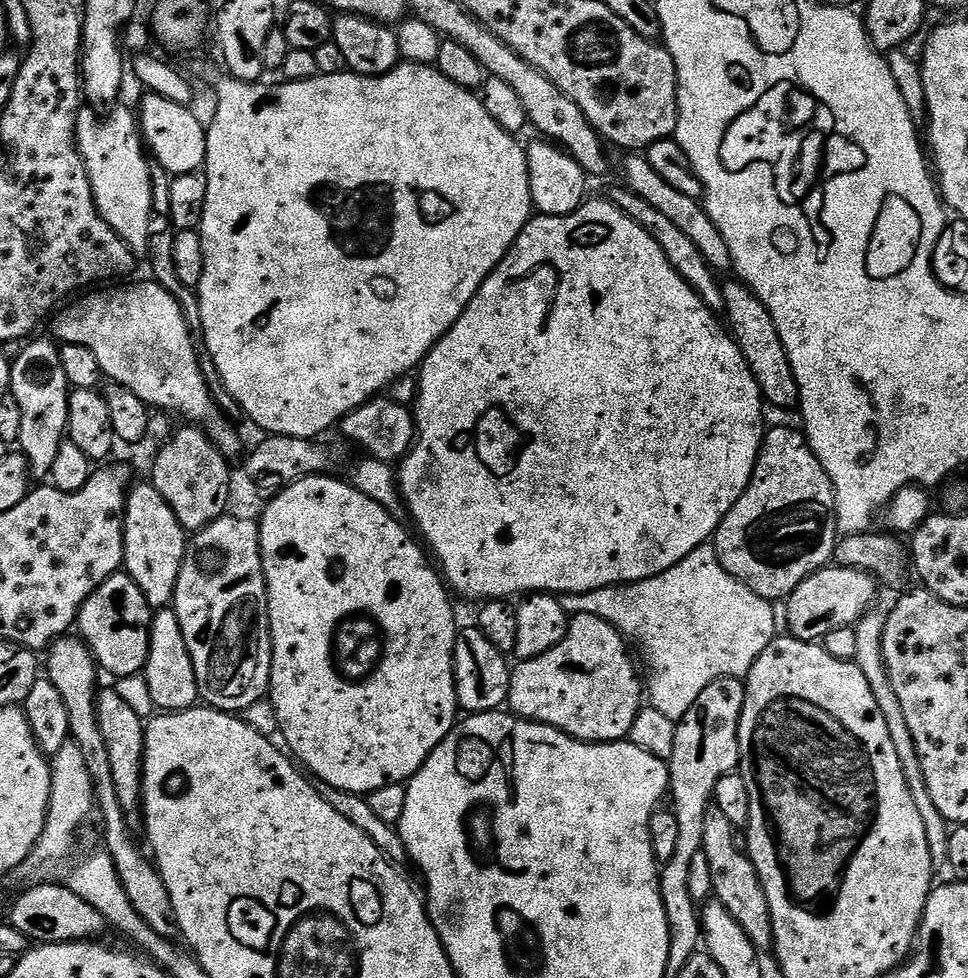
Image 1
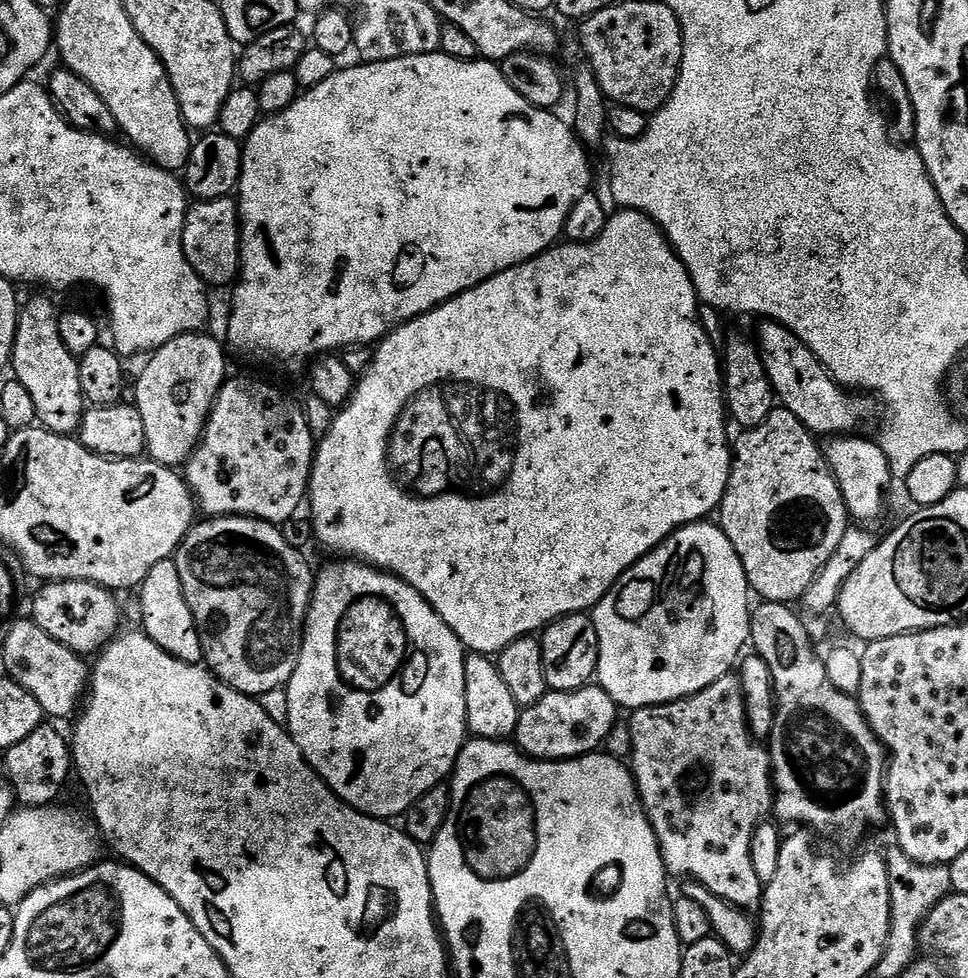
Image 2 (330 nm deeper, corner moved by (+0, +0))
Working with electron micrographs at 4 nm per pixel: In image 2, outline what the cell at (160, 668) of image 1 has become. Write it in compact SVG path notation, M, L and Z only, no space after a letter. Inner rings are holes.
M175 559L163 560L146 574L138 589L140 595L140 620L142 630L166 654L178 658L178 662L204 664L202 638L196 629L194 614L190 614L190 606L186 602L186 594L182 590L182 578L178 578L178 566Z

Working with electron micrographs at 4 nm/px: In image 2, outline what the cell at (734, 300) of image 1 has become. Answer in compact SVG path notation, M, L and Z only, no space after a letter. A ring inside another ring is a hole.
M845 434L825 439L822 451L825 462L838 482L849 517L856 522L872 522L868 520L876 520L884 512L884 495L893 478L886 454L880 449L879 443L860 435Z

